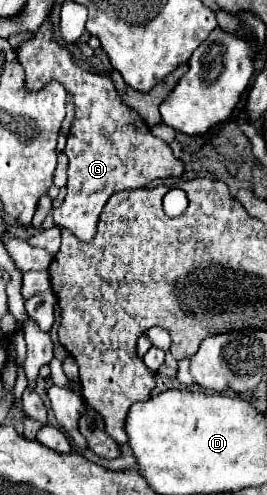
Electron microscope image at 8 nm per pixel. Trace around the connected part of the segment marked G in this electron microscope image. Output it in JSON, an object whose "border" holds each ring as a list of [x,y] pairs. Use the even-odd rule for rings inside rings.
{"border":[[[50,17],[44,19],[44,23],[40,25],[40,29],[36,33],[32,33],[30,39],[22,41],[20,47],[16,49],[18,61],[26,71],[24,77],[24,87],[28,87],[28,91],[36,91],[40,87],[44,87],[50,81],[58,81],[74,99],[74,119],[70,125],[70,135],[68,135],[68,143],[66,143],[66,155],[70,159],[70,167],[68,167],[68,193],[64,203],[54,211],[54,223],[58,227],[64,227],[68,231],[72,231],[80,241],[90,241],[96,235],[96,225],[102,213],[102,207],[106,205],[106,201],[116,193],[116,191],[124,191],[124,189],[138,189],[138,187],[146,187],[150,181],[154,179],[168,179],[168,177],[180,177],[184,173],[182,161],[178,161],[170,147],[150,135],[150,129],[146,125],[146,121],[140,117],[140,113],[136,109],[126,107],[126,103],[122,101],[122,97],[118,95],[118,91],[114,89],[114,83],[110,77],[104,75],[96,75],[90,71],[84,71],[82,67],[74,65],[72,61],[72,53],[66,47],[60,47],[54,39],[54,27]]]}

